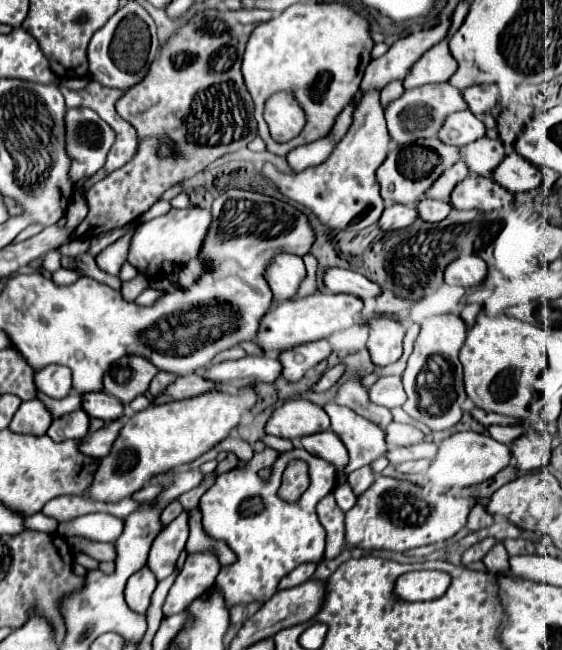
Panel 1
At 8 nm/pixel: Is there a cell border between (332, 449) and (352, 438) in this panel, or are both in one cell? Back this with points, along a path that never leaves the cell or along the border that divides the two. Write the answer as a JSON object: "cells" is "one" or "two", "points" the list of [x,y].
{"cells":"two","points":[[330,430],[339,436],[348,453],[348,462],[346,462],[341,474]]}

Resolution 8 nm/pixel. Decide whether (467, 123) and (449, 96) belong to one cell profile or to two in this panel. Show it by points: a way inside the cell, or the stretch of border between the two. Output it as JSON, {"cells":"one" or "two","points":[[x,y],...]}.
{"cells":"two","points":[[439,131],[441,130],[441,127],[444,125],[445,119],[447,119],[449,115],[469,110]]}

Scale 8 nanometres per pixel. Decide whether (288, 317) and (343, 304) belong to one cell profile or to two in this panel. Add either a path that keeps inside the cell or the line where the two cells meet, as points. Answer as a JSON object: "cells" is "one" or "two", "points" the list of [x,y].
{"cells":"one","points":[[314,318]]}

